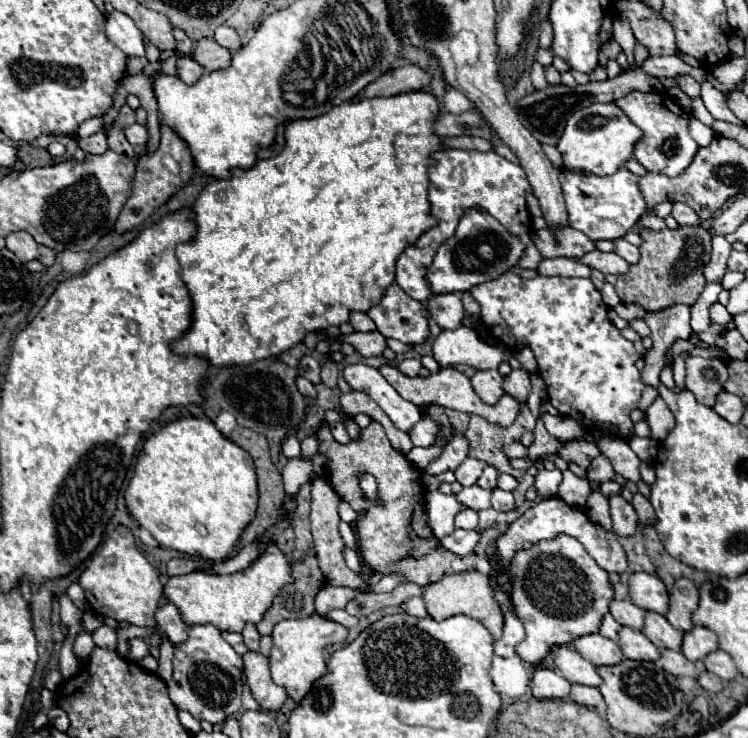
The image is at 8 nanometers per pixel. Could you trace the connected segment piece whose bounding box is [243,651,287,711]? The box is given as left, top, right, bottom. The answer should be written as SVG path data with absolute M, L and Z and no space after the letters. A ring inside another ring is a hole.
M247 651L243 655L243 663L245 663L245 677L253 697L261 703L265 711L277 711L285 703L287 691L285 687L273 683L269 673L269 659L261 653Z

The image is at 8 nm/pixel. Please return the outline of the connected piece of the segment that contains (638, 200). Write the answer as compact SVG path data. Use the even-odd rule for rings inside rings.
M625 167L605 177L585 173L585 171L563 169L559 175L559 181L567 203L569 225L583 231L593 241L623 237L627 231L631 231L631 227L641 219L645 211L645 203L639 191L639 177L627 171Z

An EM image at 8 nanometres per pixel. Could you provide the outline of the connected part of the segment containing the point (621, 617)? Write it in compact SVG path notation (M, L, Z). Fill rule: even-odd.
M625 599L625 601L611 601L609 611L611 611L613 619L619 625L625 625L625 627L631 627L631 629L637 629L637 631L643 627L645 611L641 607L637 607L637 605L633 605L629 599Z

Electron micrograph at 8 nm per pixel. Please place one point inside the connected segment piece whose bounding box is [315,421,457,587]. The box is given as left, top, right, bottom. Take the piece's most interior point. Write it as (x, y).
(394, 535)

